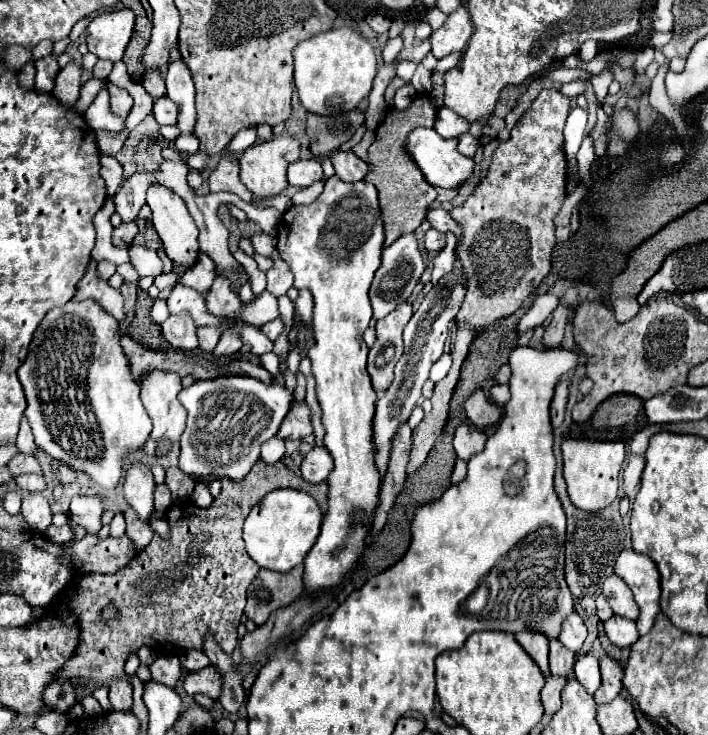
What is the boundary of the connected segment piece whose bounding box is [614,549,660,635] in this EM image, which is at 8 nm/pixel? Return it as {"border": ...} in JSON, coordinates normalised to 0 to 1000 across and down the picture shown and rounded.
{"border":[[[881,747],[870,761],[867,780],[893,801],[904,826],[904,839],[898,845],[901,861],[912,864],[927,834],[932,834],[932,780],[927,766],[910,752]]]}

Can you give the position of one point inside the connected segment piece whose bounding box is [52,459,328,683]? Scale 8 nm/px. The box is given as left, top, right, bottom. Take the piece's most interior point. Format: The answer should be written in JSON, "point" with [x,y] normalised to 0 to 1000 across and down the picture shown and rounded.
{"point":[246,803]}

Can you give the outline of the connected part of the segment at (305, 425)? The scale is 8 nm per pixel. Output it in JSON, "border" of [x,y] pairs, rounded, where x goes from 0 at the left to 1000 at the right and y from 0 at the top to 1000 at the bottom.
{"border":[[[418,548],[412,551],[407,567],[401,570],[401,578],[395,581],[395,595],[398,597],[429,597],[441,592],[441,570],[438,570],[438,554],[432,548]]]}

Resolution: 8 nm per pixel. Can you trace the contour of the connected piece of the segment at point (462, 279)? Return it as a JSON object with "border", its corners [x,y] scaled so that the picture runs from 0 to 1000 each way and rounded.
{"border":[[[641,355],[641,366],[638,371],[630,371],[599,404],[599,410],[593,412],[590,423],[585,423],[582,434],[576,437],[573,448],[571,448],[571,480],[565,486],[565,491],[559,494],[556,502],[556,518],[554,524],[534,537],[531,543],[531,562],[528,562],[528,633],[537,644],[537,654],[542,654],[545,644],[548,644],[548,627],[551,627],[551,616],[554,616],[554,600],[559,595],[559,586],[568,576],[573,576],[588,554],[588,546],[596,537],[596,524],[605,516],[607,499],[621,488],[624,475],[627,475],[627,464],[633,456],[633,439],[644,431],[655,401],[658,401],[658,390],[661,390],[661,377],[658,371],[653,371],[653,363],[647,355]]]}

